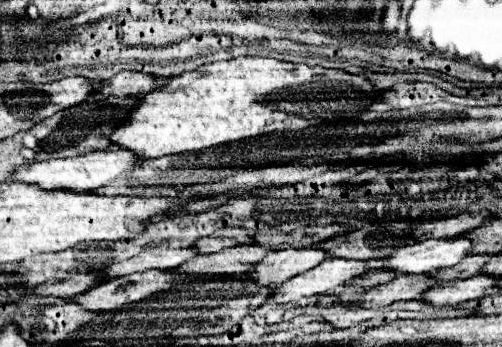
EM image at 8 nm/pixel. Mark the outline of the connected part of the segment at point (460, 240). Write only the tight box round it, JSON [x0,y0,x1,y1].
[369,237,471,273]

